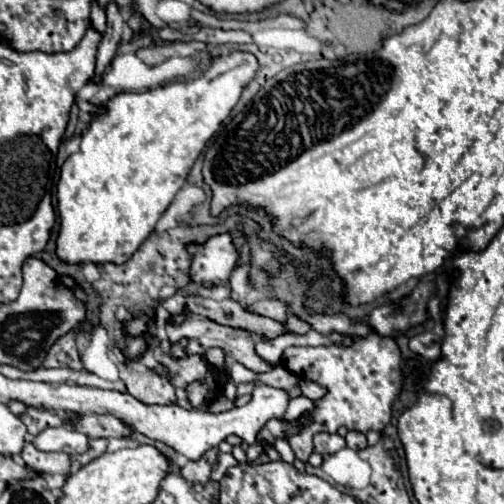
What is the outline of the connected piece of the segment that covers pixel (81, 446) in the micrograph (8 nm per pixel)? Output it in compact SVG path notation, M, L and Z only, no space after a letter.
M69 425L45 429L37 437L33 437L33 443L41 451L65 451L69 455L81 455L89 449L89 437Z

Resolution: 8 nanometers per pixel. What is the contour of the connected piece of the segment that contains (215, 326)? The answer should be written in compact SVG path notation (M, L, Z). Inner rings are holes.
M189 315L179 327L167 325L165 329L167 329L169 341L179 341L181 337L191 339L191 343L187 345L187 353L189 353L189 355L193 355L193 353L205 355L207 349L211 349L211 347L221 347L225 353L229 353L231 357L235 357L239 363L243 363L247 369L251 369L251 371L255 371L255 373L265 373L265 371L271 369L269 363L265 363L261 357L257 357L257 353L255 353L255 349L253 349L253 347L255 347L253 335L247 333L247 331L239 331L239 329L233 329L233 327L223 327L223 325L219 325L219 323L211 321L211 319L201 319L201 317L195 317L195 315Z

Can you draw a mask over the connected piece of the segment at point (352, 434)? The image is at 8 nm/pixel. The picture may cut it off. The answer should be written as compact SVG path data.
M349 431L347 437L345 437L345 441L347 441L347 447L353 449L353 451L359 451L359 449L365 449L367 447L367 439L359 431Z

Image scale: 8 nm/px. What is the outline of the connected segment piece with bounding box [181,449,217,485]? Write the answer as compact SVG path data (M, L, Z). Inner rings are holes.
M211 449L207 451L207 455L203 455L203 459L199 461L189 461L183 469L181 469L181 477L193 485L205 485L209 481L209 475L211 475L211 467L217 459L217 453Z

